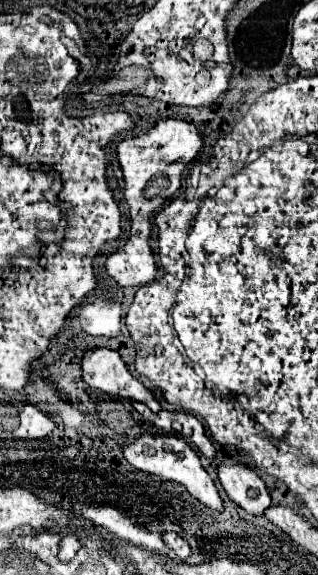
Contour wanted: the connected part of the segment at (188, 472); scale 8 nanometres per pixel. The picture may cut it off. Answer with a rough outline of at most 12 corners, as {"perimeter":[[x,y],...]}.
{"perimeter":[[176,436],[122,448],[142,472],[180,482],[212,510],[222,498],[198,454]]}

